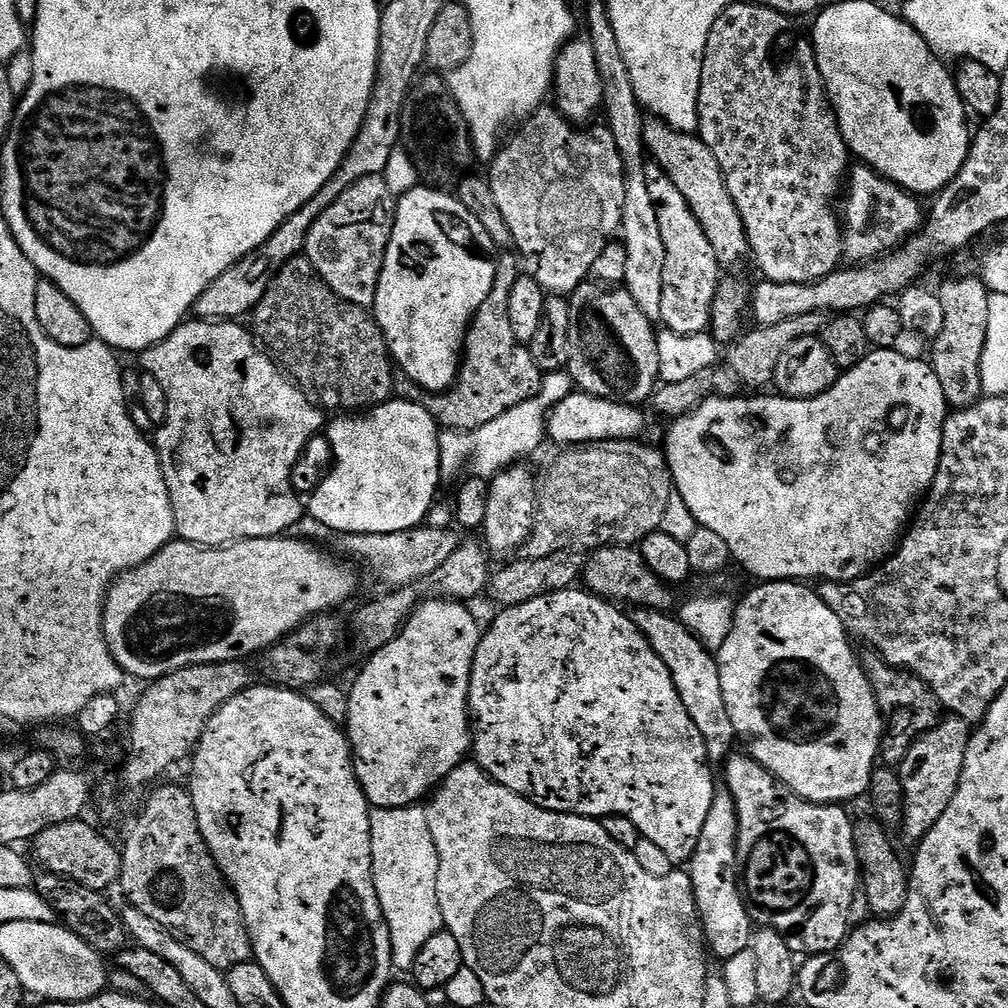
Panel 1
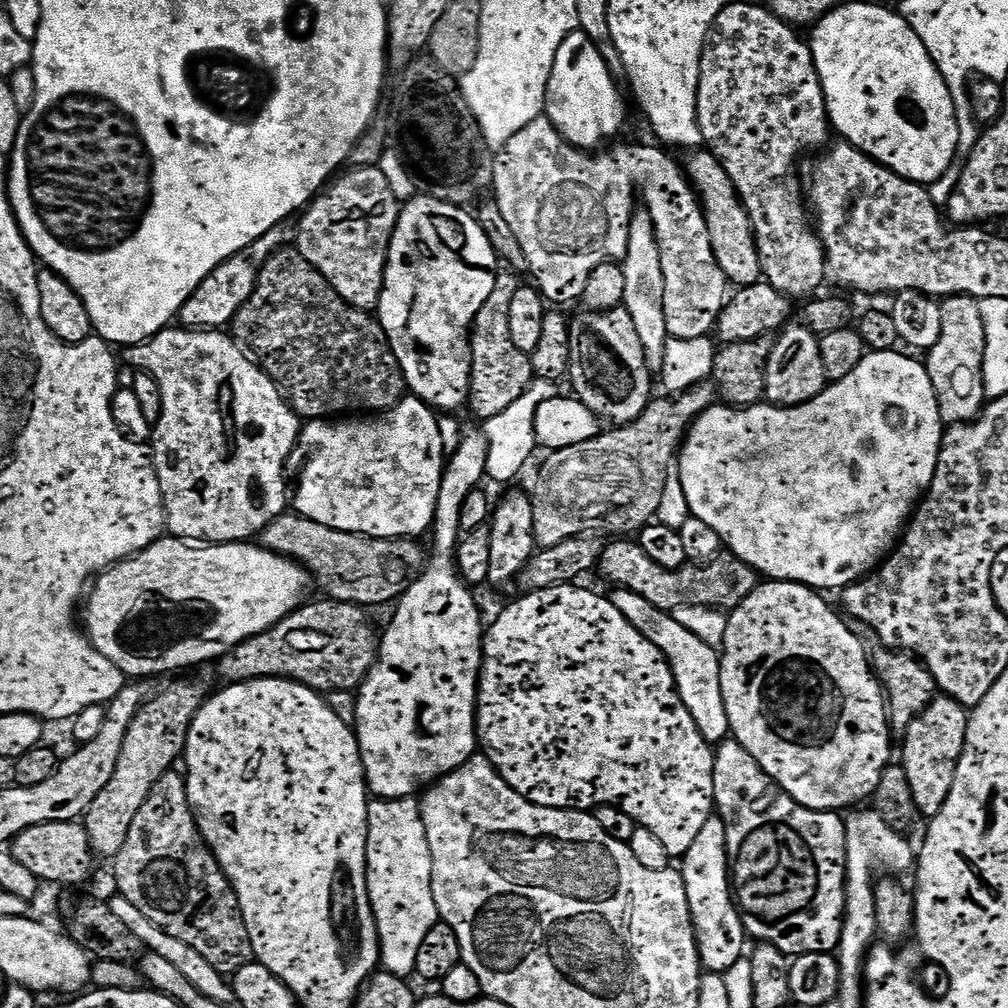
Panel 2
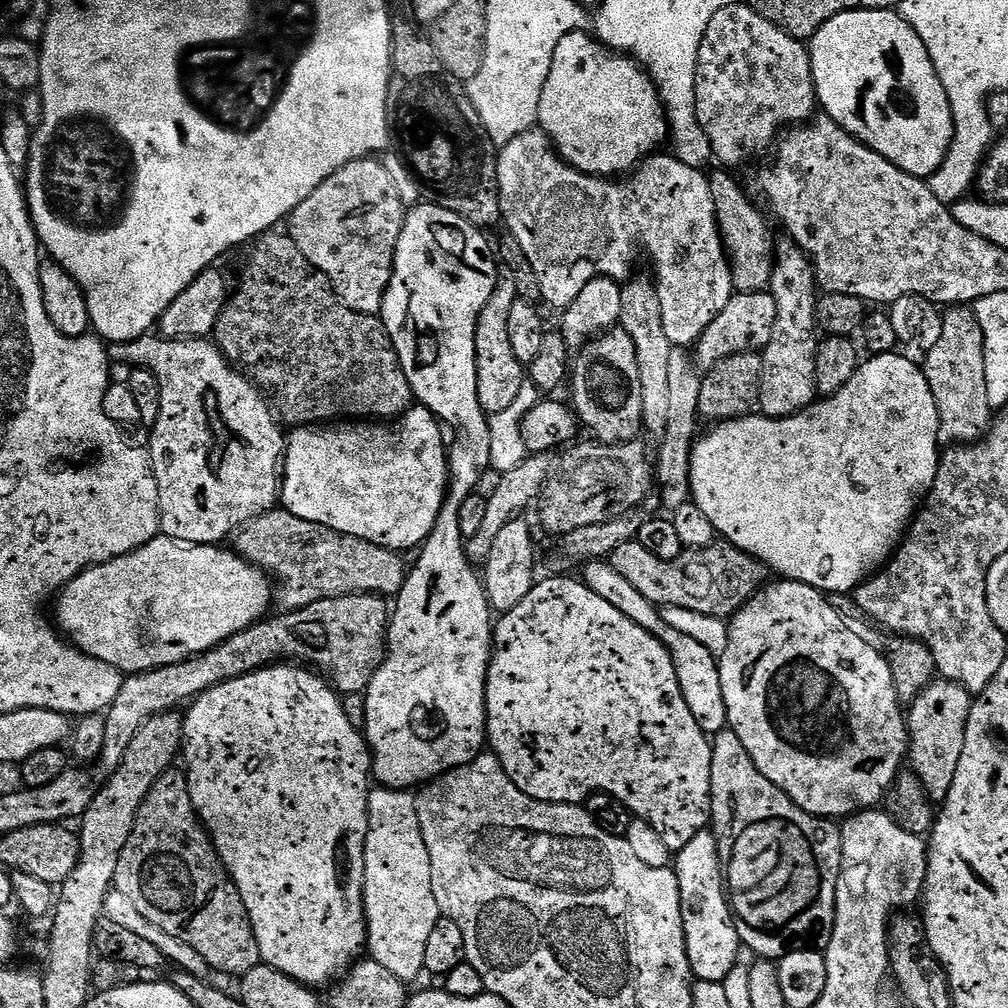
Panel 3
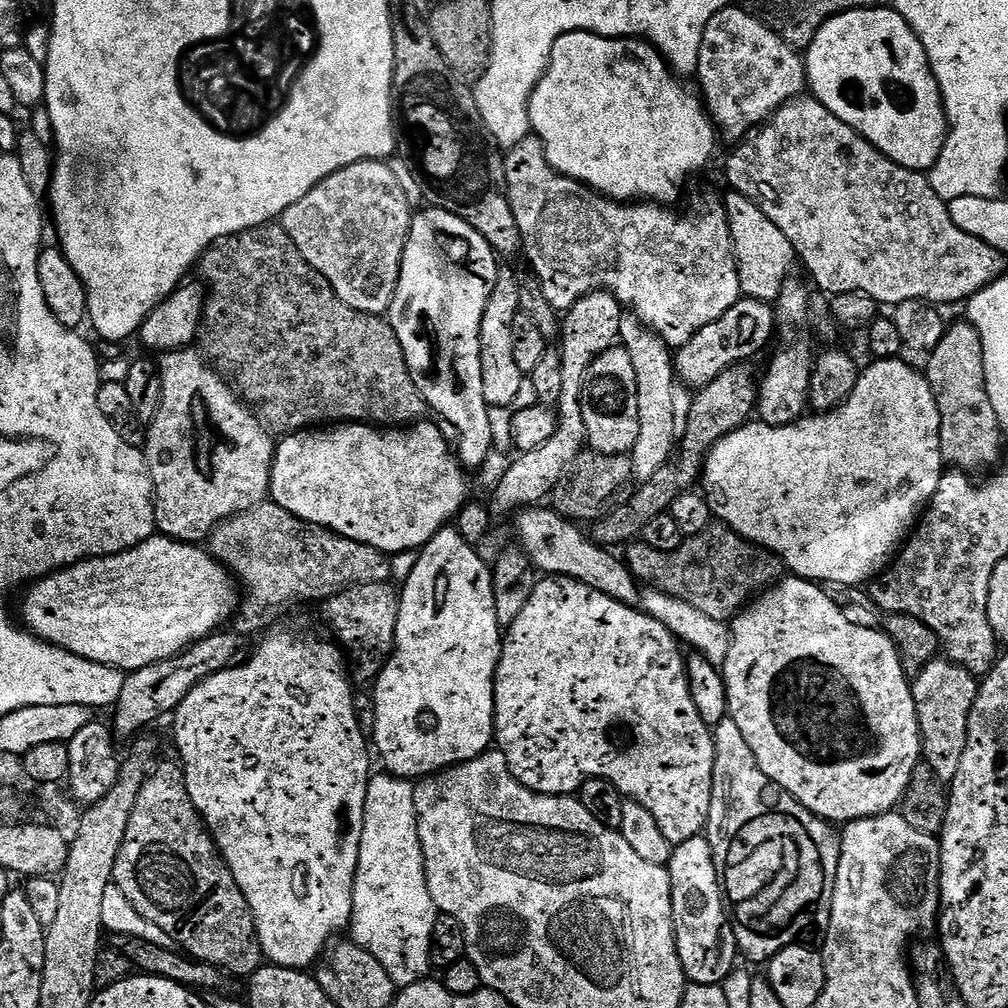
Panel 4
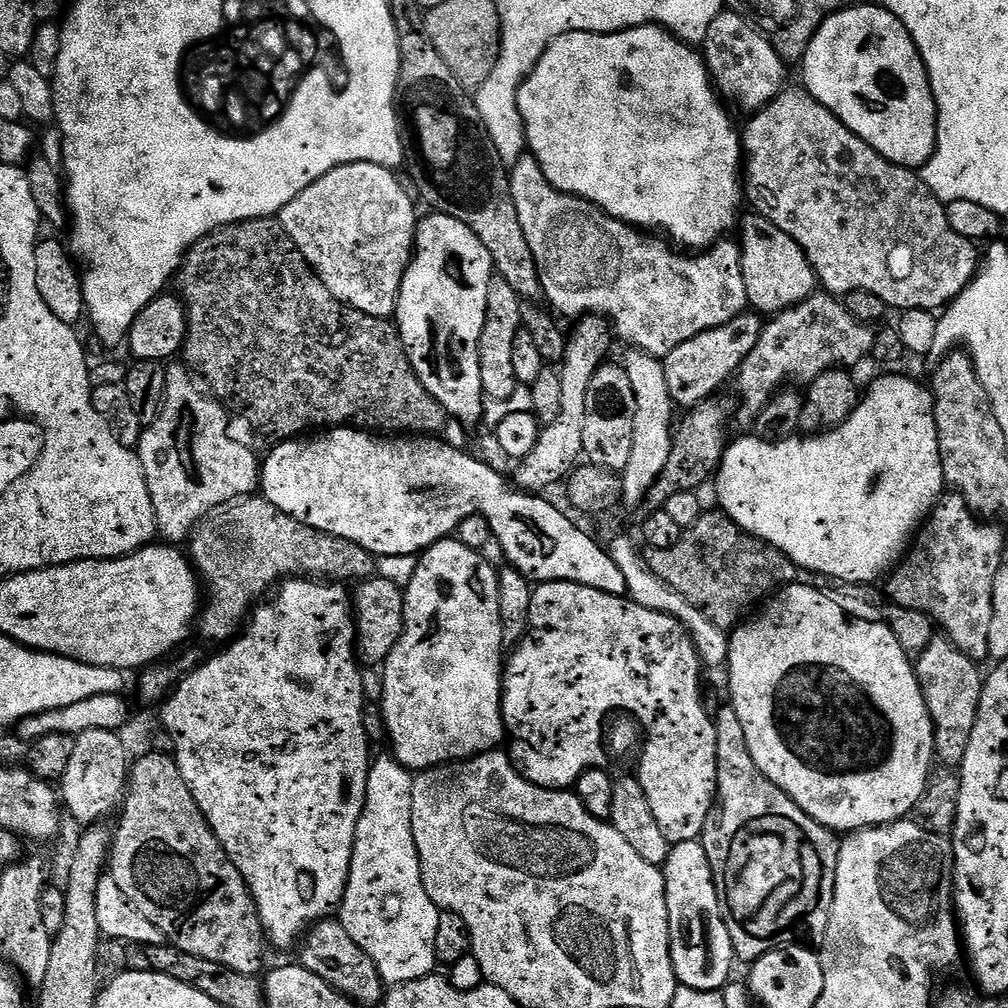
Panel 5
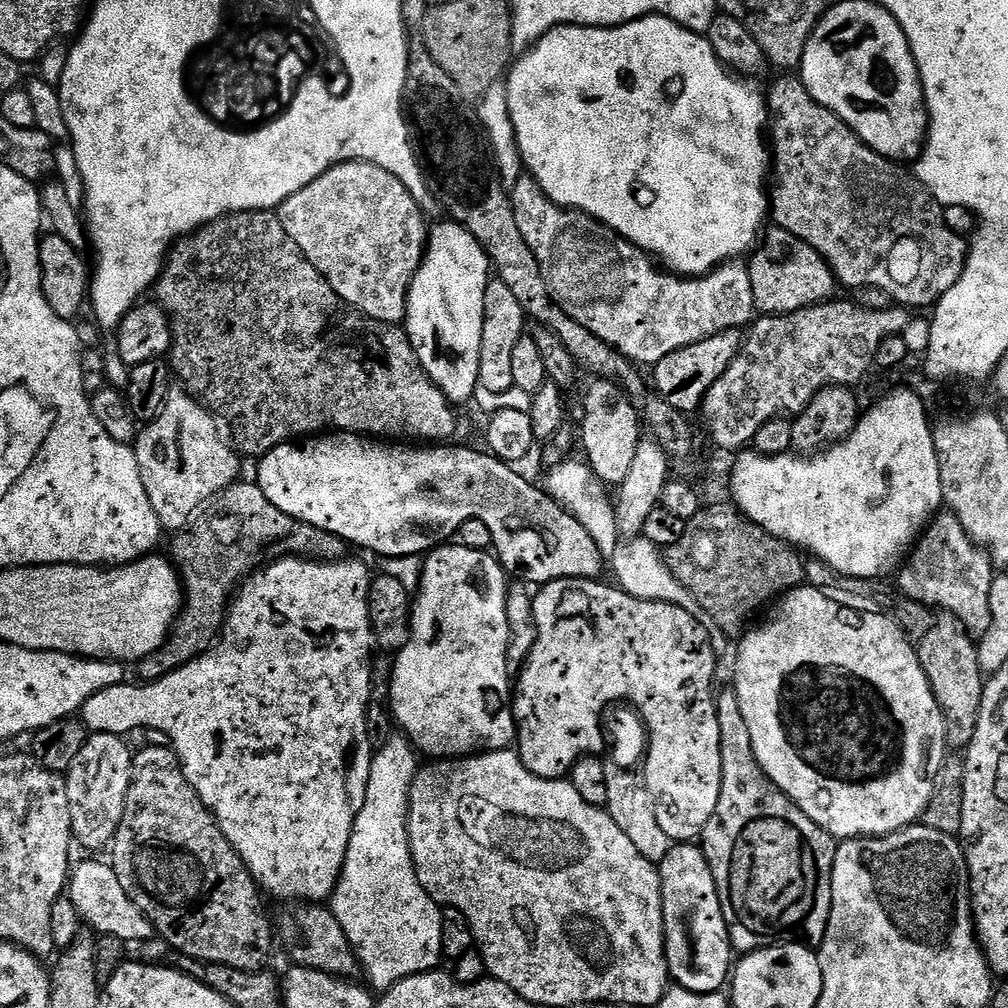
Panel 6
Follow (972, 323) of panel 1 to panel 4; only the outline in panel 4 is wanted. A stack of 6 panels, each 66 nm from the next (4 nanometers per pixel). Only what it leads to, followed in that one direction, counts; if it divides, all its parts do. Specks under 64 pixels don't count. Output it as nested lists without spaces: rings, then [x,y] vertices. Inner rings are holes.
[[[967,322],[945,327],[944,336],[927,360],[928,384],[938,402],[940,449],[945,465],[969,474],[994,467],[1000,460],[1002,429],[990,403],[990,394],[986,394],[982,340],[976,328]]]

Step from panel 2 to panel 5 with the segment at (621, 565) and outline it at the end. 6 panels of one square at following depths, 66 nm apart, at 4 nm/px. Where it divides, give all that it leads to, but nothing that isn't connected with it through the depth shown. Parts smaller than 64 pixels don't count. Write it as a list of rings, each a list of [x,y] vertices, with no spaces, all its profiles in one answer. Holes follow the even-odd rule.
[[[719,510],[705,511],[698,518],[696,525],[685,531],[678,546],[670,546],[670,550],[648,548],[646,559],[648,569],[655,576],[662,578],[662,582],[666,582],[666,586],[678,590],[678,594],[682,594],[686,598],[686,602],[690,602],[690,606],[694,606],[706,619],[714,622],[716,628],[721,630],[735,629],[741,623],[740,615],[747,608],[754,607],[756,603],[759,605],[761,601],[771,597],[777,590],[797,583],[798,580],[796,563],[786,554],[782,554],[782,550],[770,546],[757,536],[750,536],[747,532],[743,532],[729,516]]]

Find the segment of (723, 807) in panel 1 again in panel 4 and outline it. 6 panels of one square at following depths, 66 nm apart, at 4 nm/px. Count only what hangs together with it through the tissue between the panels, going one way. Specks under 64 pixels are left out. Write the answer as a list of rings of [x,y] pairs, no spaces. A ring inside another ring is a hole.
[[[701,834],[675,845],[666,867],[672,883],[672,921],[676,949],[685,981],[723,985],[737,967],[738,949],[732,925],[728,922],[728,910],[707,835]]]

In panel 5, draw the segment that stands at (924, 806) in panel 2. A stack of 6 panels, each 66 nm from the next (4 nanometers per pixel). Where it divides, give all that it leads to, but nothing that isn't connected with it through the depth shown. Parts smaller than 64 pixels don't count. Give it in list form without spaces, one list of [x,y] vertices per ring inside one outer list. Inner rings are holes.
[[[943,634],[933,635],[930,646],[915,657],[914,667],[932,719],[936,760],[953,770],[959,769],[966,758],[966,746],[970,746],[970,734],[974,734],[985,677],[976,669],[977,661],[962,654]]]

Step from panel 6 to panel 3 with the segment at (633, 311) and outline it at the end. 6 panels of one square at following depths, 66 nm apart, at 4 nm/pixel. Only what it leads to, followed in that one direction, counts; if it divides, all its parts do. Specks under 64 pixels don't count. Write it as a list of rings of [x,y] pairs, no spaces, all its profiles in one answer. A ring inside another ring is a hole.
[[[529,130],[527,132],[523,132],[522,134],[518,134],[518,138],[514,138],[510,143],[503,145],[499,149],[498,155],[496,157],[496,165],[498,166],[498,186],[500,187],[500,214],[503,220],[503,223],[506,225],[508,223],[507,231],[514,237],[514,239],[518,242],[518,246],[522,246],[522,250],[526,250],[526,258],[530,258],[530,266],[534,266],[534,274],[538,274],[538,282],[542,285],[542,294],[544,295],[543,303],[553,304],[557,310],[563,310],[567,308],[570,302],[574,302],[574,298],[578,298],[578,294],[582,294],[582,286],[586,286],[586,282],[590,282],[594,278],[598,278],[599,276],[608,276],[611,280],[615,280],[617,282],[624,282],[629,279],[633,275],[632,272],[632,263],[636,260],[636,255],[640,252],[639,244],[644,240],[644,248],[646,251],[652,255],[652,260],[656,263],[656,276],[654,275],[654,283],[656,285],[656,293],[658,294],[658,302],[660,303],[660,309],[662,310],[662,318],[664,319],[664,329],[666,330],[666,338],[670,338],[670,342],[674,346],[692,346],[695,345],[696,341],[700,339],[700,335],[706,330],[706,326],[710,326],[710,322],[714,322],[714,318],[718,318],[718,314],[722,314],[722,310],[726,307],[726,302],[730,302],[730,298],[734,294],[734,289],[732,287],[732,268],[728,265],[728,256],[724,251],[724,244],[720,241],[720,227],[718,226],[718,222],[716,221],[716,211],[714,210],[714,198],[712,197],[712,191],[710,190],[710,179],[707,175],[703,176],[705,173],[701,171],[699,168],[695,168],[694,166],[684,166],[683,164],[676,162],[674,163],[673,157],[671,155],[668,156],[660,156],[661,154],[653,154],[647,157],[646,165],[648,164],[648,216],[640,216],[634,208],[634,204],[632,202],[634,196],[634,192],[632,189],[627,188],[626,185],[620,184],[624,182],[617,182],[612,178],[605,178],[603,176],[585,176],[583,172],[578,171],[577,168],[572,167],[570,164],[565,164],[563,160],[560,159],[559,156],[556,155],[556,150],[552,146],[552,140],[547,136],[547,134],[542,130]]]

